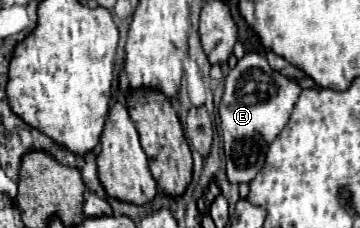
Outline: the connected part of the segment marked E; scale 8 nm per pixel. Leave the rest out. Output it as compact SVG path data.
M248 52L242 60L238 60L224 82L226 84L218 112L226 154L226 176L228 182L242 184L250 182L260 172L266 154L264 148L268 148L268 144L286 126L302 88L280 72L272 70L266 58L256 52Z

